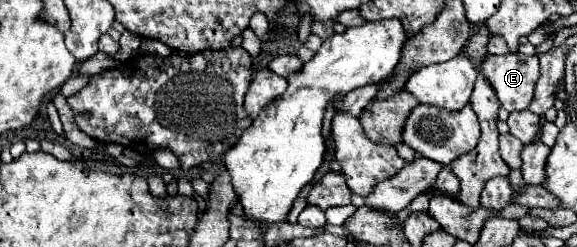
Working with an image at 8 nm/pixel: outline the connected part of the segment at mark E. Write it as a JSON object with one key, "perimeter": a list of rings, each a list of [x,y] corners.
{"perimeter":[[[488,55],[478,71],[486,77],[506,111],[522,111],[534,97],[540,65],[536,55]]]}

